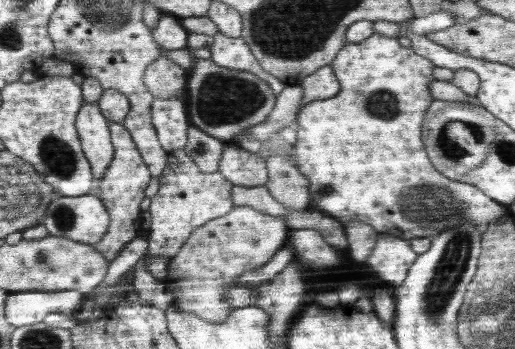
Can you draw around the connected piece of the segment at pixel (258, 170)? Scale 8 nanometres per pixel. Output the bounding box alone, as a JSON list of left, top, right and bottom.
[219,145,267,187]

